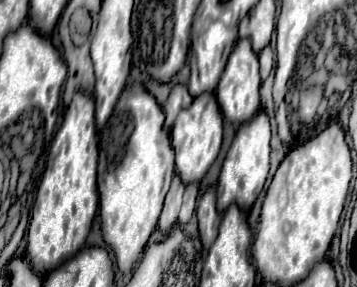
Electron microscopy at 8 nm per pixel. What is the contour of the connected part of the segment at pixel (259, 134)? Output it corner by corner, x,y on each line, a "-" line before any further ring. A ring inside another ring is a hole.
259,112
251,122
243,124
237,130
235,140
227,152
225,162
223,162
219,186
217,186
217,206
219,206
221,214
231,204
237,204
245,212
251,210
251,206
257,200
259,192
263,190
267,174
269,174
269,152
271,152
269,140
271,140
271,126
269,126
269,118
265,112

